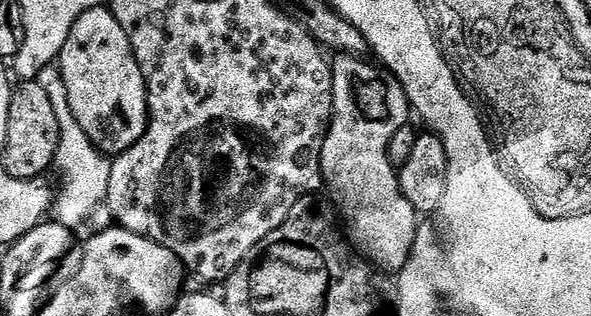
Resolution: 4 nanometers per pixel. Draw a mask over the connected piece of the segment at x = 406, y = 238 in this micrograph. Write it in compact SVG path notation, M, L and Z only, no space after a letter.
M341 54L336 59L332 61L333 121L329 123L329 133L325 136L321 151L321 178L324 187L329 187L333 195L332 203L343 217L357 251L374 268L386 274L396 274L403 270L403 266L407 266L419 231L419 213L401 192L401 177L389 160L391 137L395 130L410 123L411 97L405 93L405 88L393 72L380 63L372 64L369 58L360 55Z

